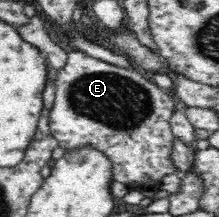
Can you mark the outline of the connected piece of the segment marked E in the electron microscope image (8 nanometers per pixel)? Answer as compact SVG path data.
M72 50L67 52L68 58L66 65L62 69L58 69L55 72L55 97L52 107L49 109L49 126L51 130L51 135L60 142L60 147L58 150L53 152L53 158L55 160L61 159L62 155L65 153L65 150L78 150L79 148L84 148L85 146L92 146L96 150L102 152L110 162L112 162L112 175L113 179L117 182L120 182L128 187L129 190L150 190L159 188L161 182L163 181L162 177L164 175L170 175L176 173L176 166L173 165L172 160L172 147L175 141L171 126L170 119L172 113L174 113L174 99L168 93L165 93L163 89L156 86L152 80L144 78L140 75L138 70L130 70L116 65L110 64L110 62L102 61L100 59L90 56L86 52L80 52L80 50Z

